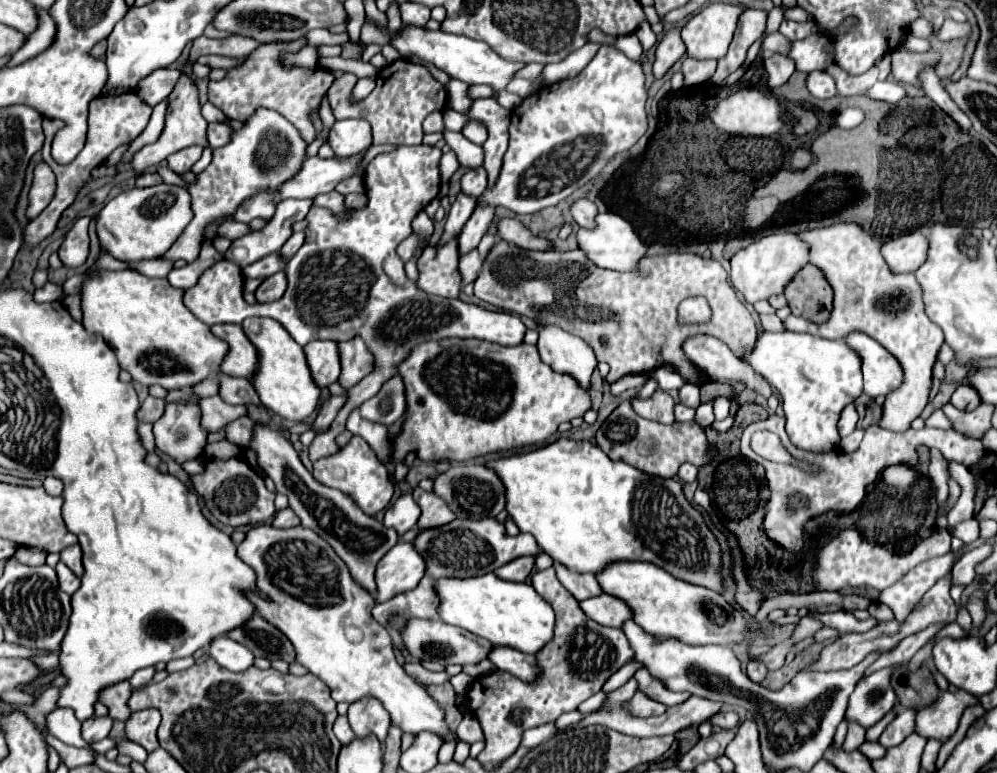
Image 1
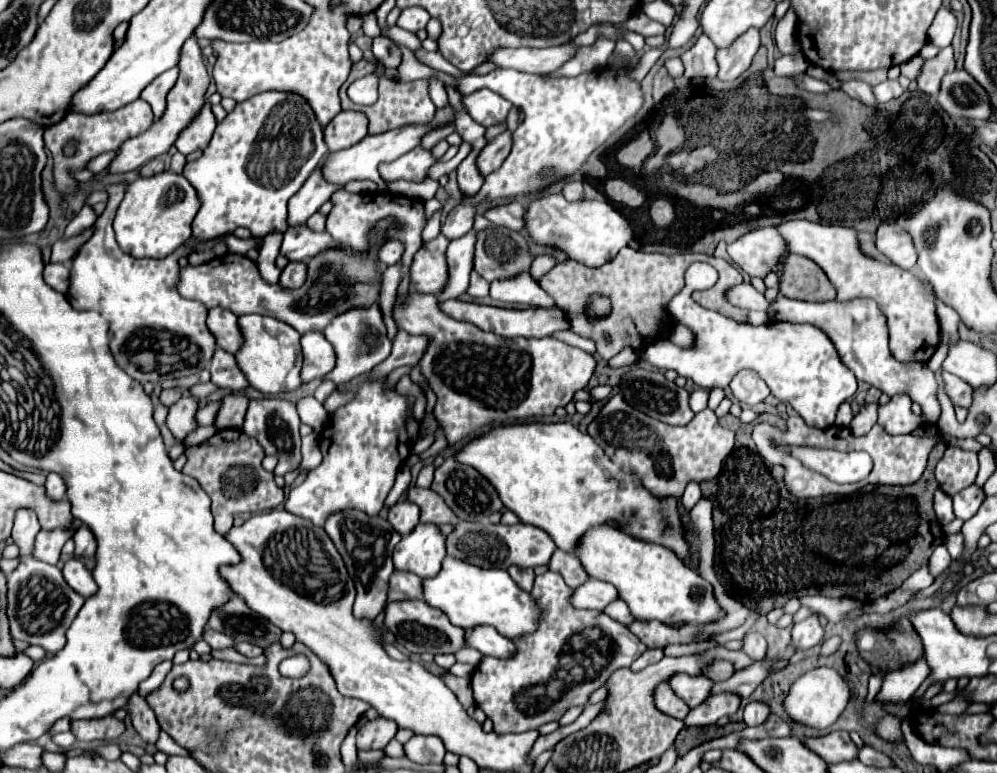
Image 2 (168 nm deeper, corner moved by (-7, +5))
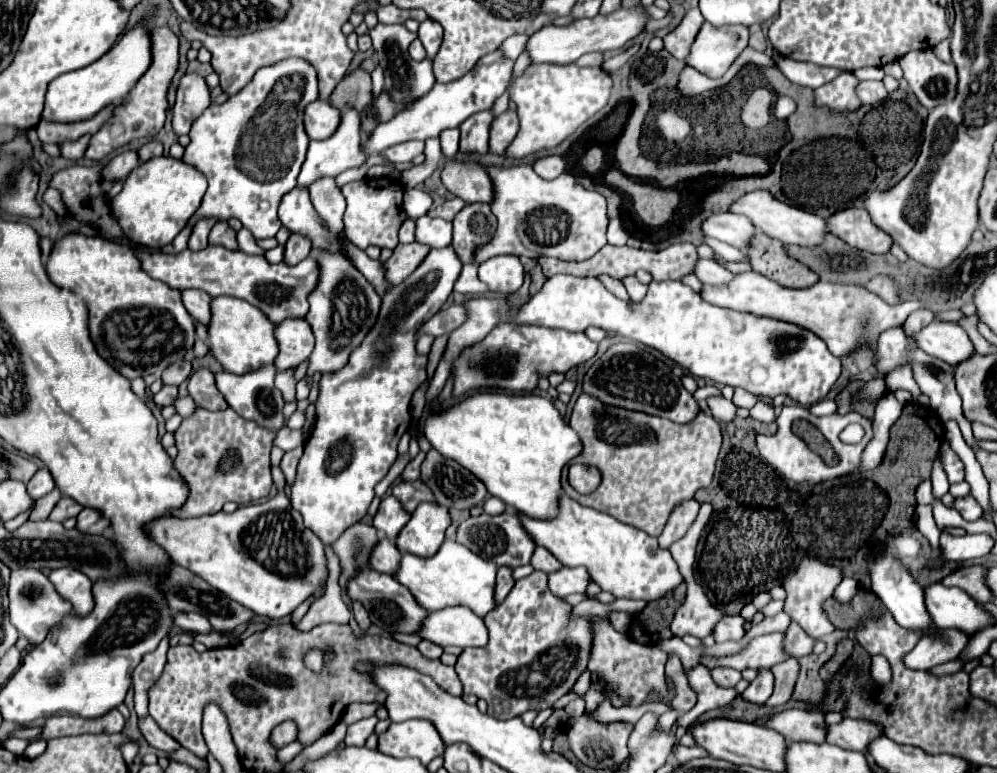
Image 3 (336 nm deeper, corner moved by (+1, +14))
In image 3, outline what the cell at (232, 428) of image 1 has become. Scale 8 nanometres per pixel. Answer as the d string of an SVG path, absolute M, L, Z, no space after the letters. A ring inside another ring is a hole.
M200 368L190 376L188 392L194 398L194 402L202 404L204 408L222 410L222 408L228 406L224 396L218 392L218 388L214 384L214 374L210 370L206 370L206 368Z

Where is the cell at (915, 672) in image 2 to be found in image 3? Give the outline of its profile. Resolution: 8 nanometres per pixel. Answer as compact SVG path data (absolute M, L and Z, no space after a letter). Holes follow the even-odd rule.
M938 628L934 634L924 636L916 648L904 656L904 664L914 670L928 670L954 660L966 644L966 632L956 628Z

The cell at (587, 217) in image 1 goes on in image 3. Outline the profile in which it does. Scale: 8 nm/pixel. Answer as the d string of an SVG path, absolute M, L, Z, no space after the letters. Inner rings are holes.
M552 154L552 156L536 158L536 160L532 162L532 168L534 168L534 172L536 172L538 176L542 176L542 178L556 178L556 176L560 176L560 174L566 170L566 164L564 164L564 160L562 160L560 156Z

